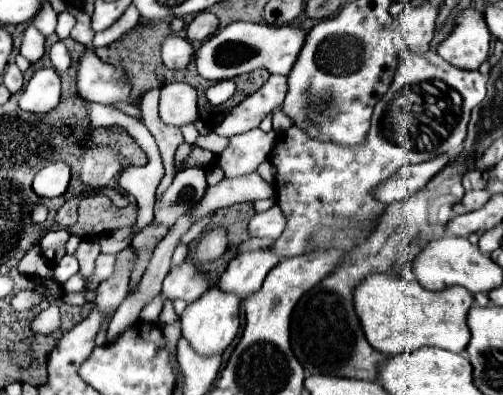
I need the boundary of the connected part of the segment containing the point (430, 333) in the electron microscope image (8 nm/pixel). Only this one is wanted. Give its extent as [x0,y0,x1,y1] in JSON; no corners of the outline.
[352,273,474,355]

